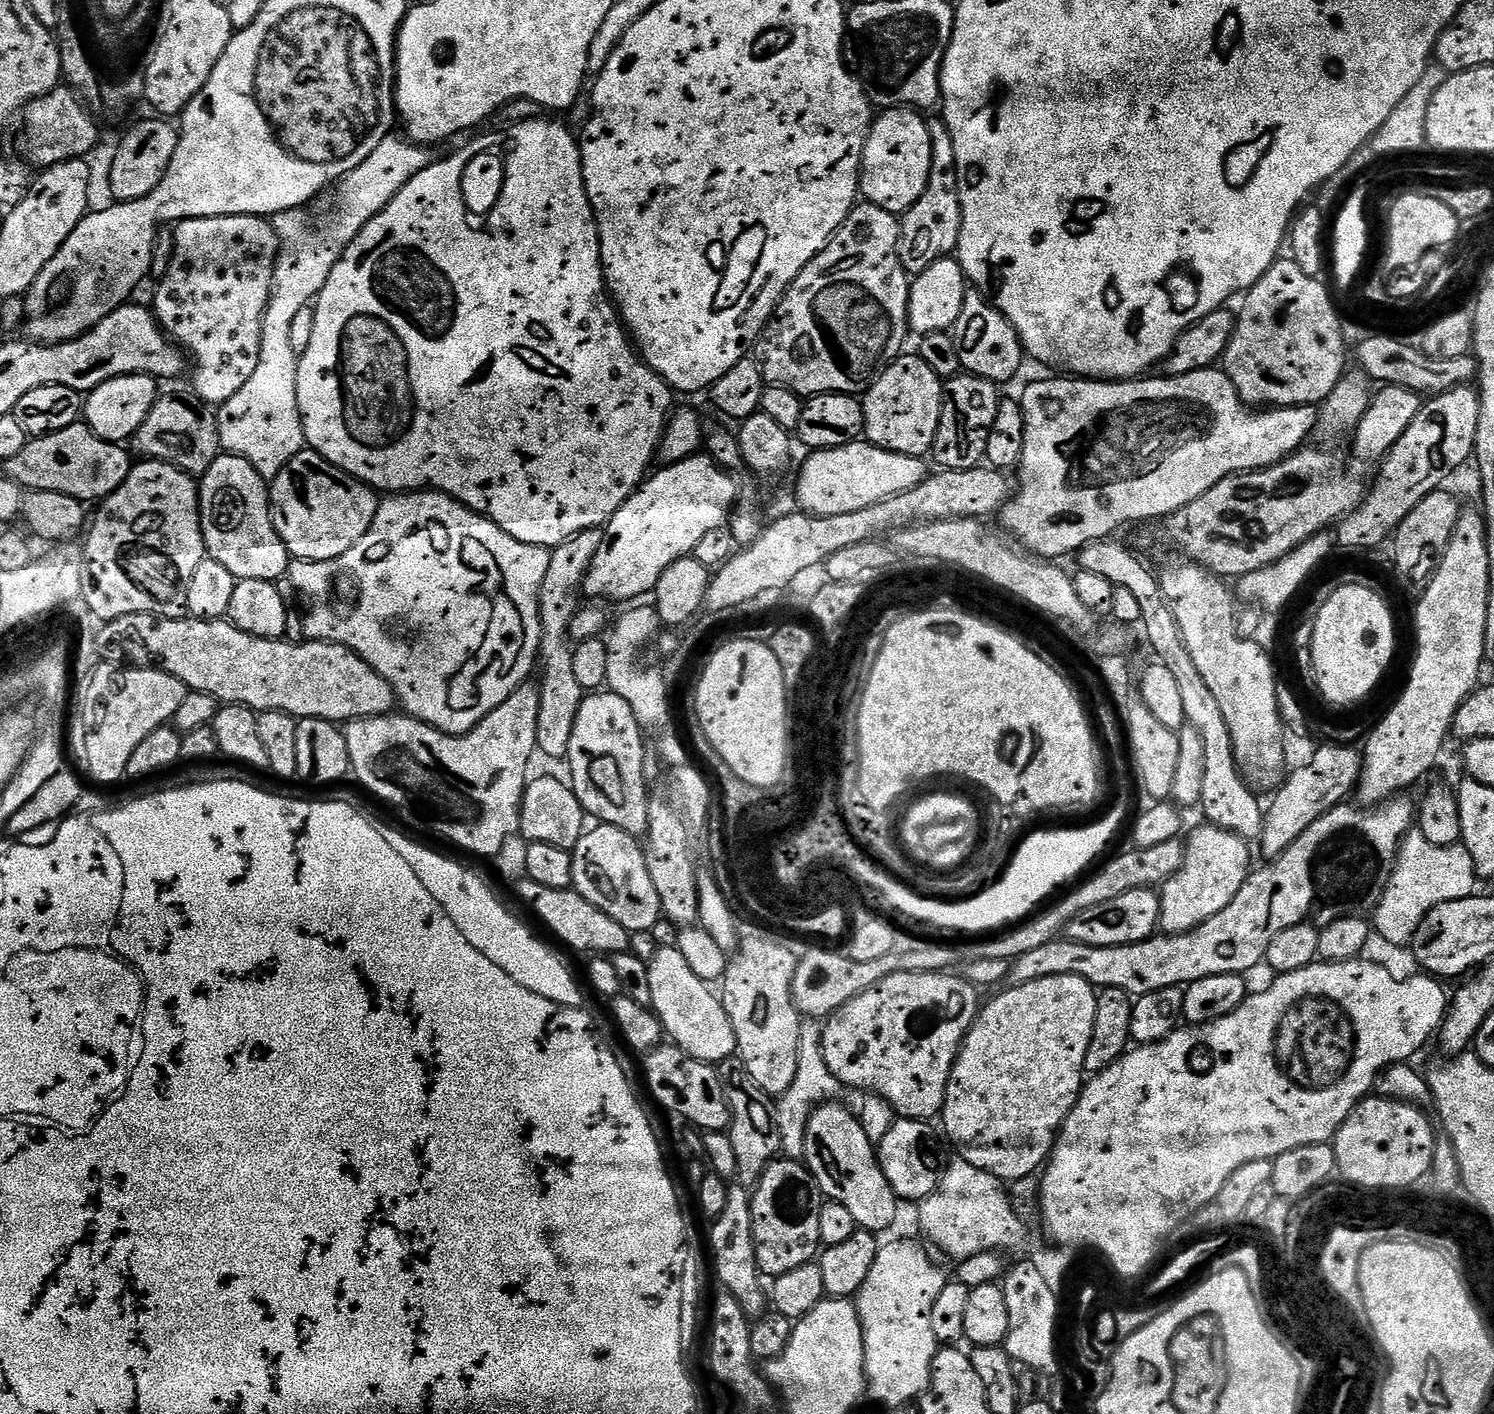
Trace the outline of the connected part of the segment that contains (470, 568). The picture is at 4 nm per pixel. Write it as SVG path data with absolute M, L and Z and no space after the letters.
M421 490L392 494L380 500L378 510L374 514L374 522L366 534L354 545L344 557L344 568L356 579L356 588L360 593L356 596L356 609L349 614L348 620L340 620L340 612L332 605L332 579L336 576L335 563L313 564L311 562L300 566L293 578L292 584L308 599L308 613L304 616L304 636L308 642L323 642L326 644L341 644L354 654L361 656L379 676L386 678L392 688L392 695L398 701L405 713L423 720L431 728L439 732L448 732L452 736L463 736L469 732L482 718L486 718L519 684L525 683L532 672L532 663L537 663L540 650L540 591L542 578L546 578L546 570L550 567L551 551L539 548L526 542L518 542L518 538L510 538L506 530L499 528L492 520L471 512L464 504L457 502L453 496L435 490Z

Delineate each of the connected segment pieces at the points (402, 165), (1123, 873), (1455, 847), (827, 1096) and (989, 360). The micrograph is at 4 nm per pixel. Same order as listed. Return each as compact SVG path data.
M390 134L382 142L378 142L378 150L362 162L349 176L339 181L340 193L336 196L336 205L321 218L320 221L311 220L307 211L291 208L285 212L277 212L271 217L276 236L280 239L280 253L276 256L276 269L272 279L272 297L266 306L266 314L262 322L262 350L258 354L258 370L234 398L230 398L224 404L219 405L216 421L218 422L218 434L220 435L220 446L225 453L241 456L254 466L254 470L260 472L260 477L265 482L276 479L276 474L284 469L288 461L296 455L305 451L306 441L304 439L304 427L300 421L298 410L298 366L300 361L294 346L290 346L290 325L298 315L298 310L309 307L320 295L320 291L326 286L326 278L330 278L330 270L340 261L340 255L350 246L350 242L380 211L422 170L426 170L430 163L428 157L429 149L419 144L405 142Z
M1177 838L1158 842L1158 846L1129 847L1129 852L1124 852L1121 856L1106 861L1104 865L1101 863L1091 873L1093 876L1085 884L1077 883L1071 889L1073 892L1069 896L1062 897L1053 908L1045 907L1043 910L1037 911L1031 918L1017 923L1011 930L1004 930L991 938L981 939L984 940L981 944L970 945L965 950L963 959L968 962L982 958L1002 958L1009 962L1014 961L1029 950L1034 950L1038 946L1046 946L1046 942L1057 939L1067 929L1068 923L1078 914L1085 912L1087 908L1102 906L1106 902L1114 902L1114 898L1122 898L1122 894L1130 894L1130 890L1159 889L1182 866L1184 845L1185 841Z
M1413 830L1400 841L1396 864L1382 898L1376 903L1374 930L1389 942L1411 945L1422 918L1426 918L1430 910L1442 906L1442 902L1454 902L1473 895L1477 891L1476 884L1474 858L1470 858L1470 850L1466 850L1464 843L1434 846L1434 842L1426 842L1420 831Z
M805 1019L801 1023L798 1038L798 1074L794 1074L794 1083L790 1086L790 1090L786 1090L786 1094L778 1097L774 1104L780 1135L780 1150L789 1160L803 1161L804 1159L806 1126L808 1119L812 1117L813 1107L835 1101L839 1097L836 1095L842 1091L840 1081L834 1078L834 1074L830 1074L824 1061L820 1045L821 1031L821 1025L817 1021Z
M970 290L966 294L962 314L958 314L958 322L950 329L950 334L958 348L963 371L970 376L993 380L997 386L1004 386L1007 380L1014 379L1026 361L1026 353L1014 326L979 290Z

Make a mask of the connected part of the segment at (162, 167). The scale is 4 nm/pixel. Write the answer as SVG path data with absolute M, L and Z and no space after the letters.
M152 118L136 124L124 136L124 141L116 148L116 157L112 160L112 169L108 172L108 188L112 191L111 199L116 202L146 198L162 182L166 170L170 166L170 158L174 158L174 150L178 150L180 134L175 123L164 118Z

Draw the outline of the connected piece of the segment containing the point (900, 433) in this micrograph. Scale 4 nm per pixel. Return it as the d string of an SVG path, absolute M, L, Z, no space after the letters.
M902 354L893 360L880 375L868 385L867 392L863 393L864 406L864 436L869 444L878 446L882 450L890 450L907 456L927 457L932 450L932 443L938 434L940 415L944 405L944 384L926 362L920 360L919 355Z

